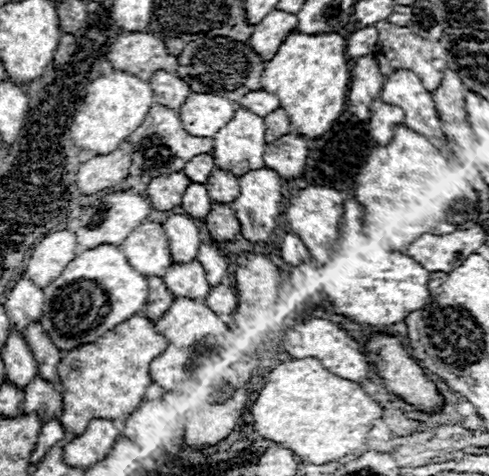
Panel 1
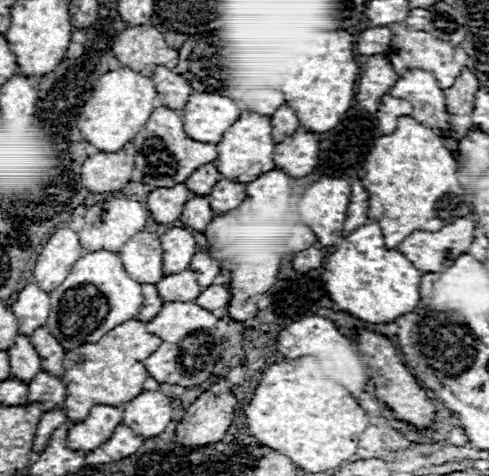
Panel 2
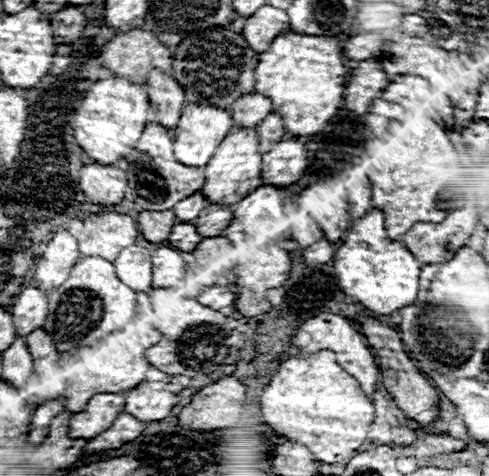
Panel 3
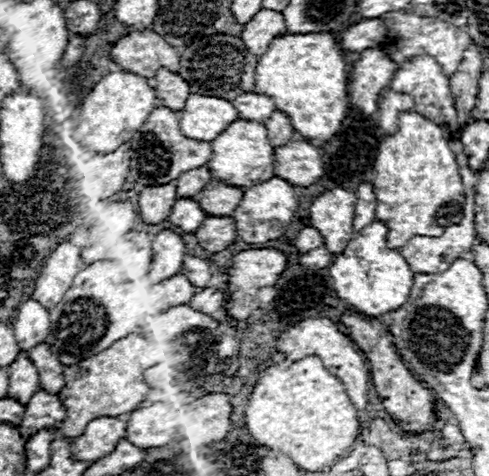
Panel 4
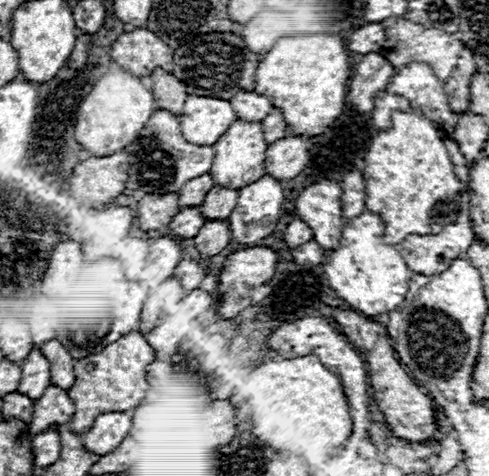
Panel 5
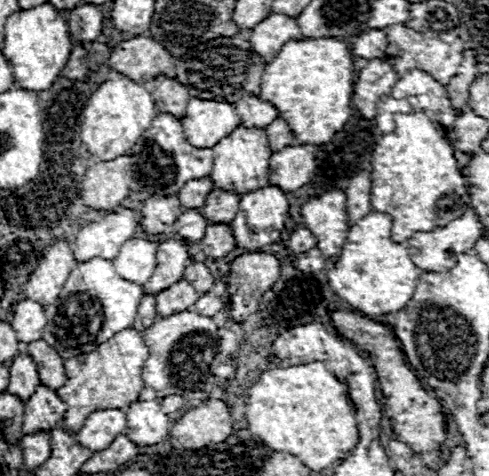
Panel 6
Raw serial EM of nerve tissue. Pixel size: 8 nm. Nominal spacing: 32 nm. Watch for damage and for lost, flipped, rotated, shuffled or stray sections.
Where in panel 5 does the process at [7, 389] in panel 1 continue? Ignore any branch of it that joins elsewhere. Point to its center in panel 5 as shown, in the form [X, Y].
[15, 406]

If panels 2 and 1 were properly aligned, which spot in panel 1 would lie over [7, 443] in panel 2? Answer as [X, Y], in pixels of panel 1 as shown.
[4, 460]

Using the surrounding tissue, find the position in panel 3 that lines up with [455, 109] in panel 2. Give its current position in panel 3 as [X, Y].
[459, 103]

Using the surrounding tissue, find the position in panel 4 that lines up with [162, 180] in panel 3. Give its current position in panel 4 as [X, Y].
[167, 151]

